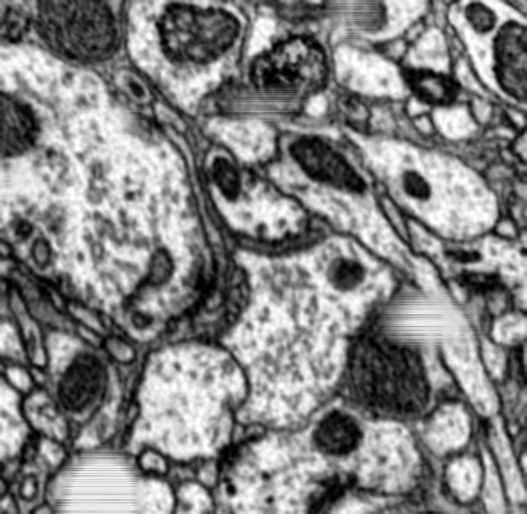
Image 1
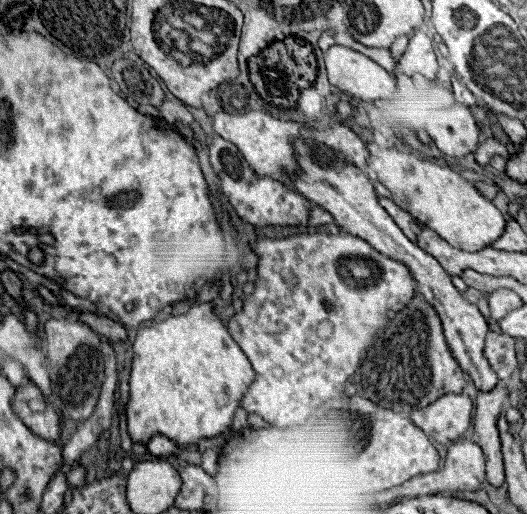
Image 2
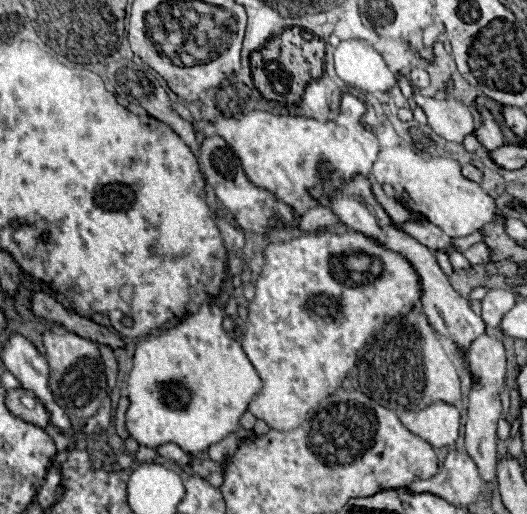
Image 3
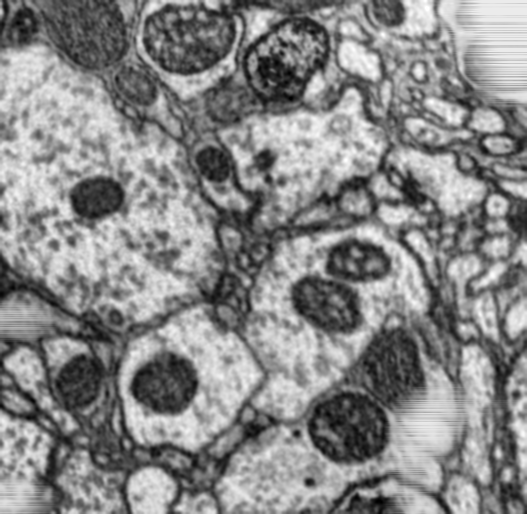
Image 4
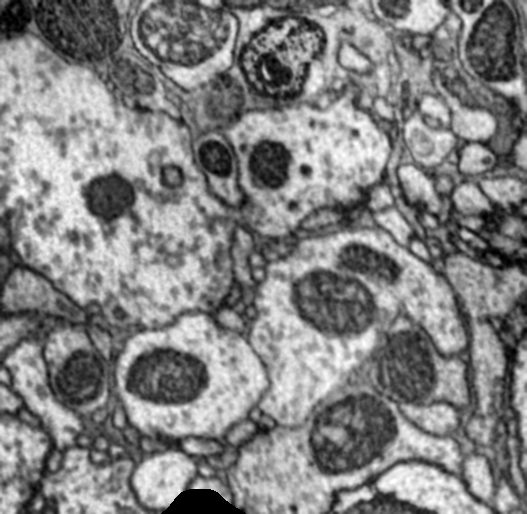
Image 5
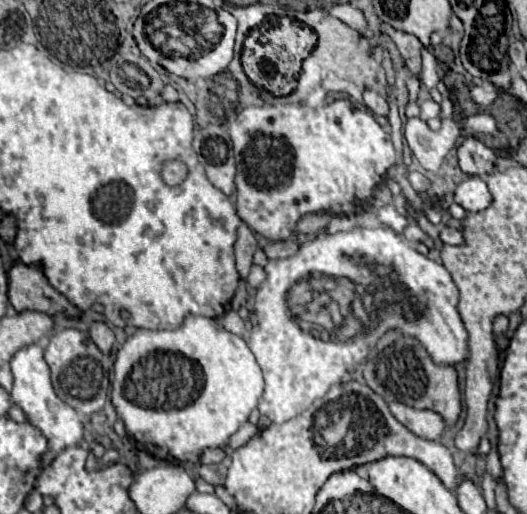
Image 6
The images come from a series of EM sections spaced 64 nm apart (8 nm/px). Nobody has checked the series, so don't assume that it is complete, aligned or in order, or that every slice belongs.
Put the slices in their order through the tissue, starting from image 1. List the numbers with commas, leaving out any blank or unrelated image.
1, 2, 3, 4, 5, 6

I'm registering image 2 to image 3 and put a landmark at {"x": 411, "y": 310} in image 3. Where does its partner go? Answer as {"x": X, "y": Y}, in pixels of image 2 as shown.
{"x": 418, "y": 311}

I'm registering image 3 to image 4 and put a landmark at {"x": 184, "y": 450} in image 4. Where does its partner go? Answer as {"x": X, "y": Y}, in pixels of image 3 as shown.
{"x": 191, "y": 448}

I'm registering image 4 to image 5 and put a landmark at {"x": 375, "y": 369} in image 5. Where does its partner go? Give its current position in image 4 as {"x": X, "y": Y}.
{"x": 370, "y": 371}

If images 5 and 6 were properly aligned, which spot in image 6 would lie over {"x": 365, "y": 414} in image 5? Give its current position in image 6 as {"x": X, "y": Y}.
{"x": 359, "y": 411}

